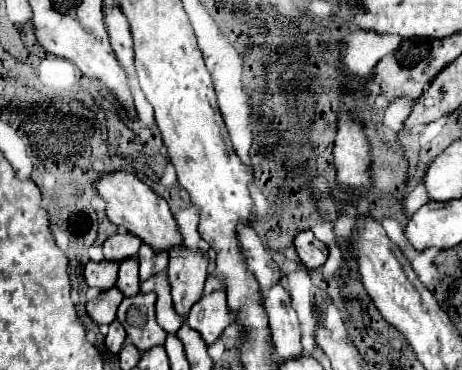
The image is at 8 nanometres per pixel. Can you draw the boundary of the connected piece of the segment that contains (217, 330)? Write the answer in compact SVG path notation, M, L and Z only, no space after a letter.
M225 288L215 290L211 294L205 294L189 312L187 324L201 334L207 346L211 346L223 330L233 322L233 316L229 314L227 306L227 294Z

